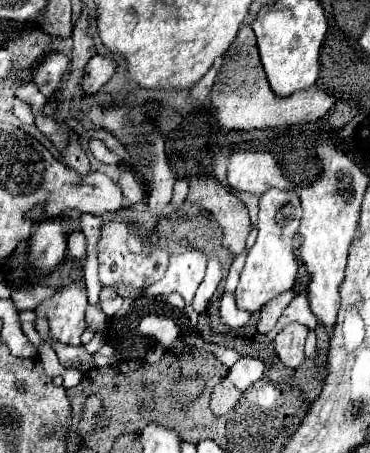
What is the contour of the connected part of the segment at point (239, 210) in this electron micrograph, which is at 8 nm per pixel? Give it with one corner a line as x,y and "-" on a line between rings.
191,179
187,201
209,211
221,231
223,231
223,247
229,249
229,253
239,255
245,251
245,241
251,231
251,221
245,205
219,185
215,179

